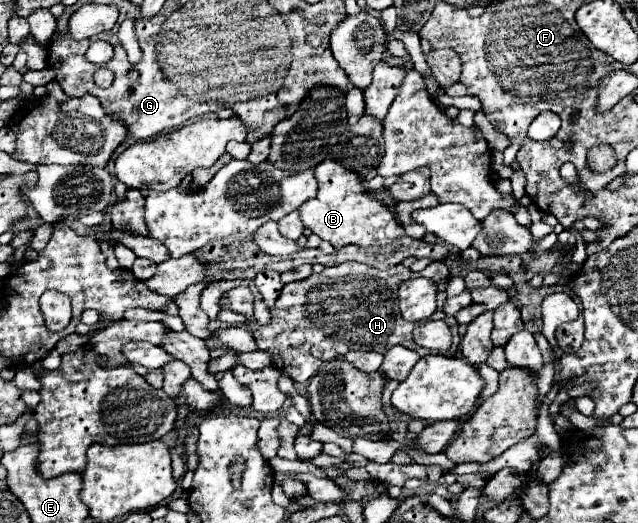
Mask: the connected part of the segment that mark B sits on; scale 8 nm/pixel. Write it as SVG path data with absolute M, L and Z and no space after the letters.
M325 160L315 168L315 178L319 182L319 194L299 208L301 220L305 228L309 228L321 240L331 242L335 250L347 244L355 244L361 248L385 246L405 236L405 230L397 224L393 212L379 200L373 200L373 196L361 192L363 180L357 174L349 172L333 160Z

